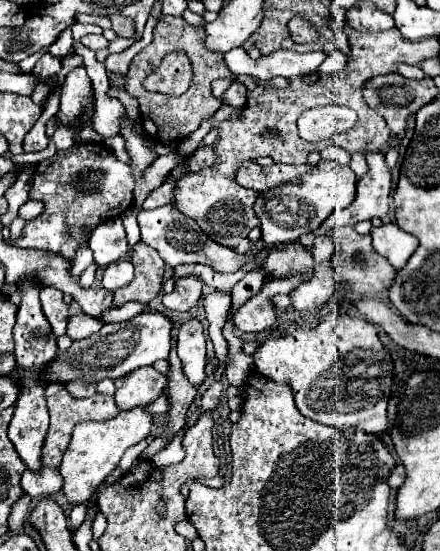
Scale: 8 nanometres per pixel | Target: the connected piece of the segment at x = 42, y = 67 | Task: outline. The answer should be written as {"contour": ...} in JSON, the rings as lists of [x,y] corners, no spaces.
{"contour":[[[44,53],[40,57],[40,61],[34,65],[32,73],[36,73],[40,79],[48,79],[48,77],[58,75],[60,69],[62,69],[62,57],[54,57],[50,53]]]}

